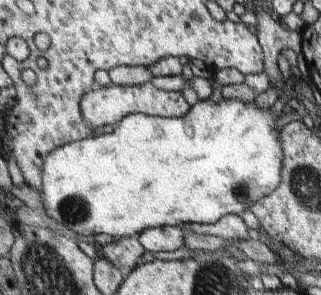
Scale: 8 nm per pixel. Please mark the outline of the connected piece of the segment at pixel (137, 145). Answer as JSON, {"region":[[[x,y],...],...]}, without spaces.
{"region":[[[208,98],[198,100],[182,117],[162,117],[146,114],[132,114],[124,118],[113,130],[113,132],[102,136],[91,137],[80,141],[75,141],[54,150],[44,159],[44,169],[42,168],[41,187],[39,197],[41,199],[44,213],[47,217],[55,219],[57,222],[65,224],[72,232],[80,236],[92,238],[93,235],[111,235],[114,238],[138,237],[148,228],[160,226],[178,226],[184,224],[213,224],[224,219],[226,215],[240,215],[243,211],[250,211],[252,203],[264,199],[266,195],[274,193],[280,183],[282,183],[282,171],[284,171],[284,149],[282,149],[282,128],[280,116],[277,113],[275,118],[270,107],[262,109],[254,104],[254,101],[243,103],[238,99],[221,99],[213,103]]]}

